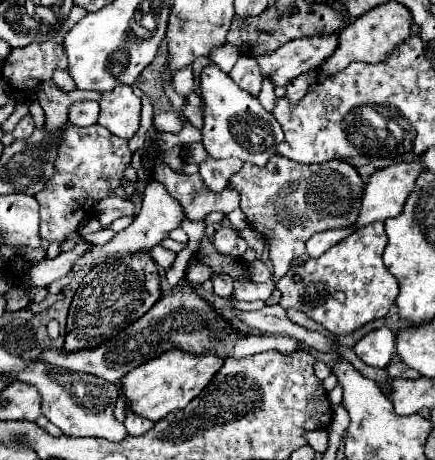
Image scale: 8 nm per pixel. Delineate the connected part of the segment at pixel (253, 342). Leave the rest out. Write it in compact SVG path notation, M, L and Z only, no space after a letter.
M183 277L179 285L171 289L171 293L165 293L141 319L131 323L127 331L121 331L117 337L109 339L97 349L89 351L77 351L77 353L61 353L61 351L45 351L41 355L43 361L65 367L71 371L91 373L97 377L103 377L111 383L117 383L123 375L127 375L131 369L163 355L165 351L179 349L189 355L215 355L219 359L227 357L249 357L255 353L263 353L269 349L281 351L281 353L293 353L299 347L297 339L281 337L281 335L243 335L241 331L233 329L229 321L225 321L215 307L205 301L193 287L193 283Z

